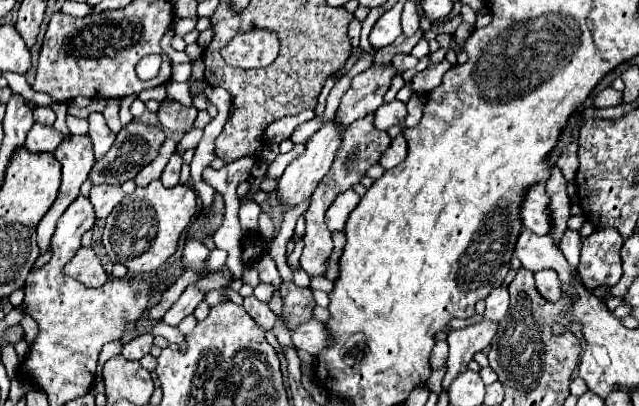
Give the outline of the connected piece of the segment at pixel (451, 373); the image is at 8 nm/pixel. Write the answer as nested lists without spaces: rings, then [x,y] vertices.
[[[481,319],[479,323],[473,323],[465,329],[451,331],[447,335],[449,343],[449,359],[447,359],[447,375],[443,379],[443,387],[449,387],[449,383],[467,369],[467,363],[473,359],[477,351],[483,351],[491,345],[493,335],[497,333],[497,323],[489,323],[489,319]]]

